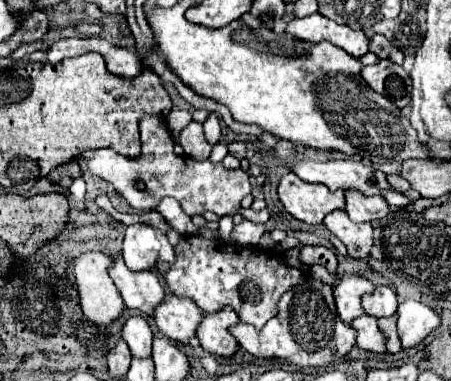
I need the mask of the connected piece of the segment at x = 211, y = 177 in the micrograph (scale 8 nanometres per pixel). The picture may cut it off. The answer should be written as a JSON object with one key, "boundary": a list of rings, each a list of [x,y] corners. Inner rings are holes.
{"boundary":[[[144,116],[140,122],[140,134],[142,134],[142,162],[132,162],[126,156],[120,156],[118,152],[104,148],[94,150],[92,158],[88,160],[88,168],[94,176],[110,182],[132,208],[136,210],[156,210],[162,198],[170,196],[178,200],[182,210],[188,216],[202,214],[206,210],[224,216],[232,210],[240,208],[240,200],[250,194],[250,180],[248,174],[242,168],[228,170],[222,166],[222,162],[214,164],[210,160],[194,162],[186,156],[174,154],[174,142],[172,136],[164,124],[162,118],[156,116]]]}

